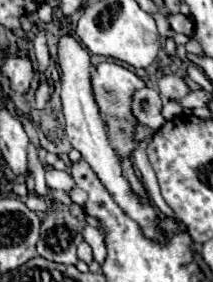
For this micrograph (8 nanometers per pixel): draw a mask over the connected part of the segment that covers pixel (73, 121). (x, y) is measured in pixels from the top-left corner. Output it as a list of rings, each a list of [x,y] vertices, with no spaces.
[[[63,33],[61,41],[59,41],[59,65],[61,65],[61,105],[63,105],[63,115],[67,121],[67,127],[65,127],[67,139],[85,157],[85,161],[89,161],[89,165],[93,167],[93,171],[97,173],[101,183],[109,189],[113,199],[121,205],[121,209],[125,209],[125,213],[129,213],[129,217],[133,217],[141,225],[145,237],[165,241],[165,237],[157,225],[157,211],[153,207],[137,201],[137,197],[133,197],[129,183],[125,181],[125,177],[121,173],[121,165],[117,161],[113,149],[109,149],[109,141],[105,137],[105,125],[101,121],[97,103],[93,101],[93,91],[89,85],[89,77],[91,77],[89,55],[71,33]]]

